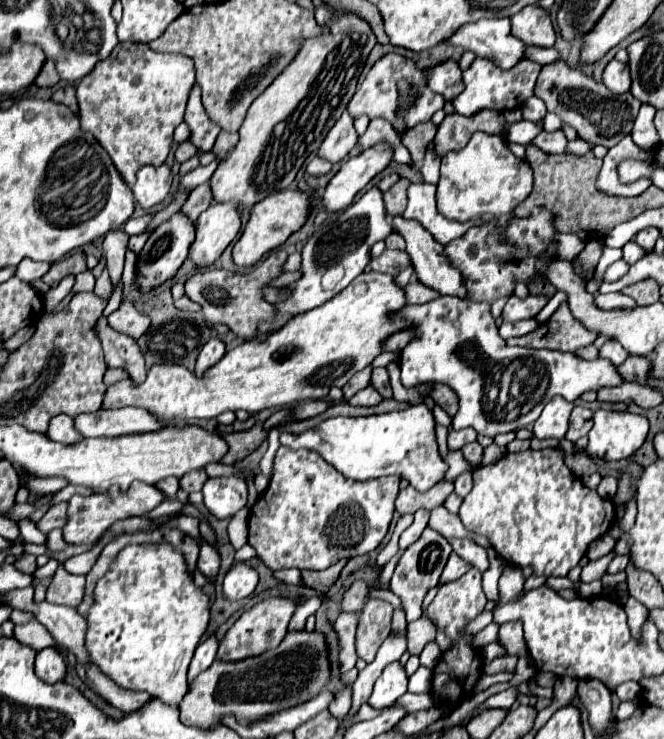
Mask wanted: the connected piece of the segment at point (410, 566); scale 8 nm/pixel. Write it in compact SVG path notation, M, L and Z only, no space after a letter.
M426 527L422 531L420 539L414 541L408 549L404 549L400 553L400 561L398 561L398 565L394 569L394 575L392 575L392 581L390 581L390 589L400 597L402 609L404 609L408 621L416 621L416 619L422 617L424 597L438 583L440 573L442 573L442 569L444 569L444 565L450 557L450 551L452 551L452 545L448 543L448 539L444 539L438 531Z

